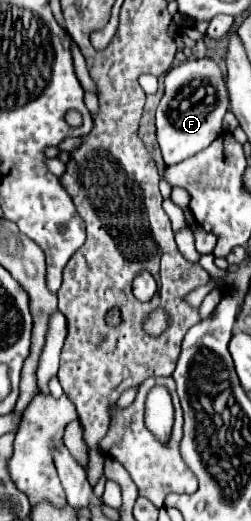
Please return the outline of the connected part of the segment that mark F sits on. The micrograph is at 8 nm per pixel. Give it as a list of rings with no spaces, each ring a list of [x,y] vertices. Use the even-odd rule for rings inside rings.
[[[186,60],[166,74],[166,92],[156,108],[156,136],[164,164],[178,164],[210,146],[222,134],[222,118],[228,110],[226,82],[214,60]]]

